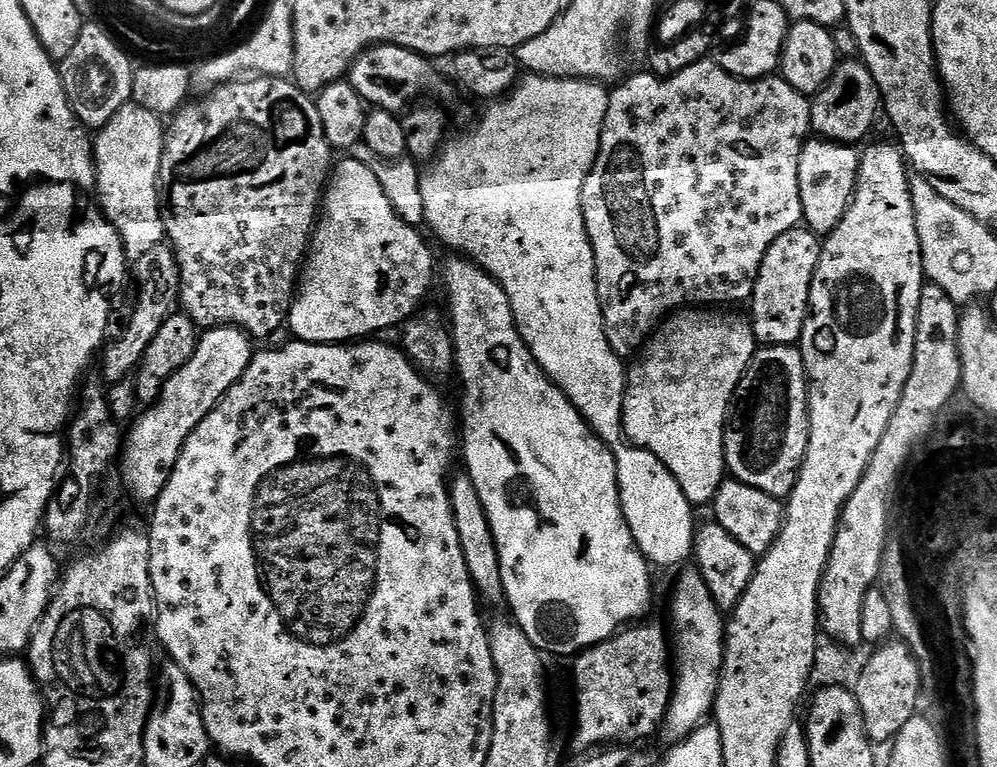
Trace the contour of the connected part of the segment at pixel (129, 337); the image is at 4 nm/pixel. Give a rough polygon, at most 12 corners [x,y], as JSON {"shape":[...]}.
{"shape":[[169,245],[137,259],[141,283],[126,330],[103,351],[103,379],[139,367],[173,313],[180,268]]}

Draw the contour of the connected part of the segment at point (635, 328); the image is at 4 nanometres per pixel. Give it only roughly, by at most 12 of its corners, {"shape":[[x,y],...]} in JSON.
{"shape":[[712,58],[611,89],[580,191],[606,338],[751,301],[809,97]]}

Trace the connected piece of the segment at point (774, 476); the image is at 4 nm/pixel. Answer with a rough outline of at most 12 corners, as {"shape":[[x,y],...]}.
{"shape":[[757,347],[724,425],[724,463],[786,498],[808,449],[799,347]]}

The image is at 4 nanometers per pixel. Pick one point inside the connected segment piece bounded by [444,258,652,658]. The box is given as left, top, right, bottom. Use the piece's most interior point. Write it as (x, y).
(571, 572)

